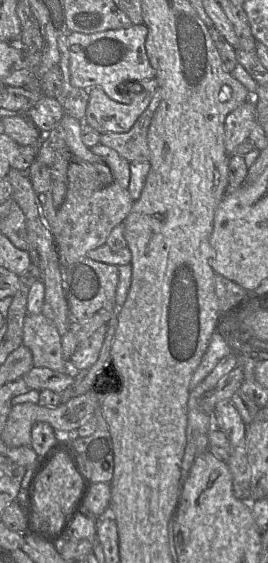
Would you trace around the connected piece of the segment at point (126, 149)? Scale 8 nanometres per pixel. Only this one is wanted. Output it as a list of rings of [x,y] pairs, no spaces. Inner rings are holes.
[[[158,88],[146,110],[140,115],[128,132],[102,133],[100,144],[114,149],[129,162],[148,162],[150,160],[148,129],[160,101],[161,91]]]

